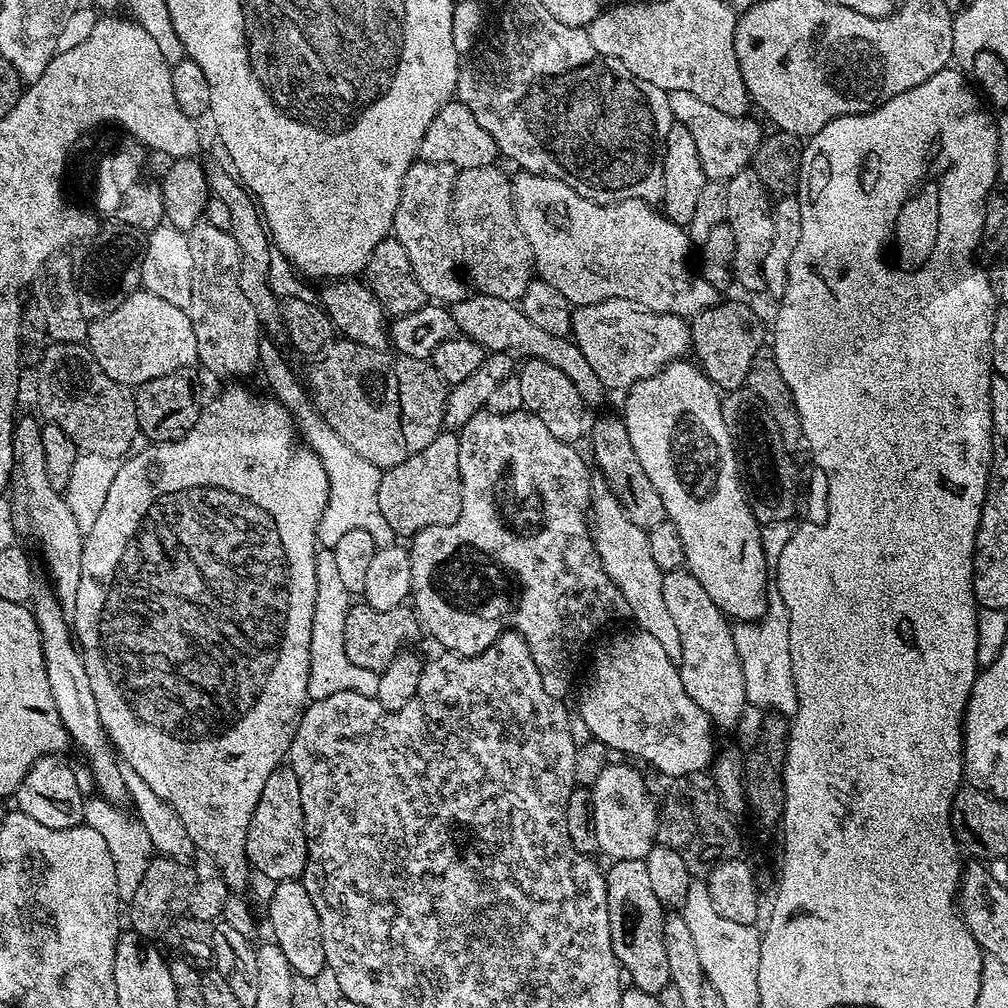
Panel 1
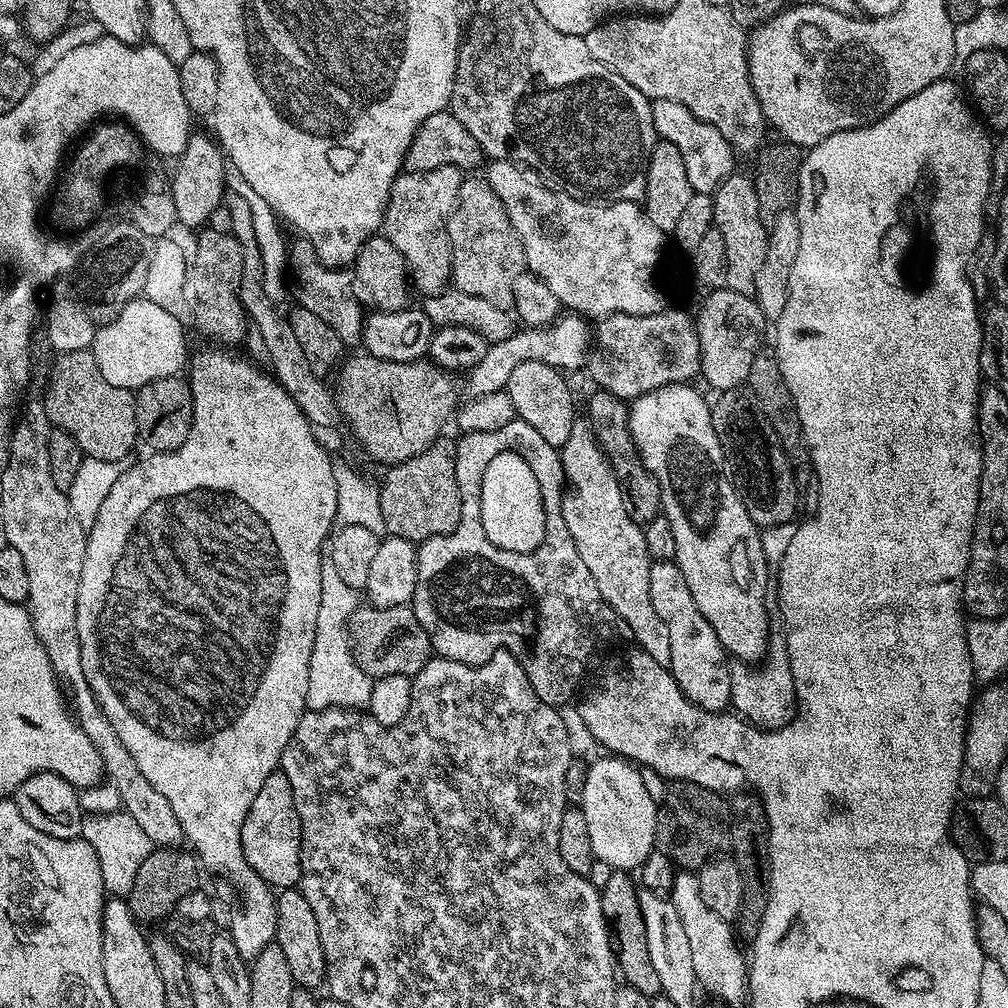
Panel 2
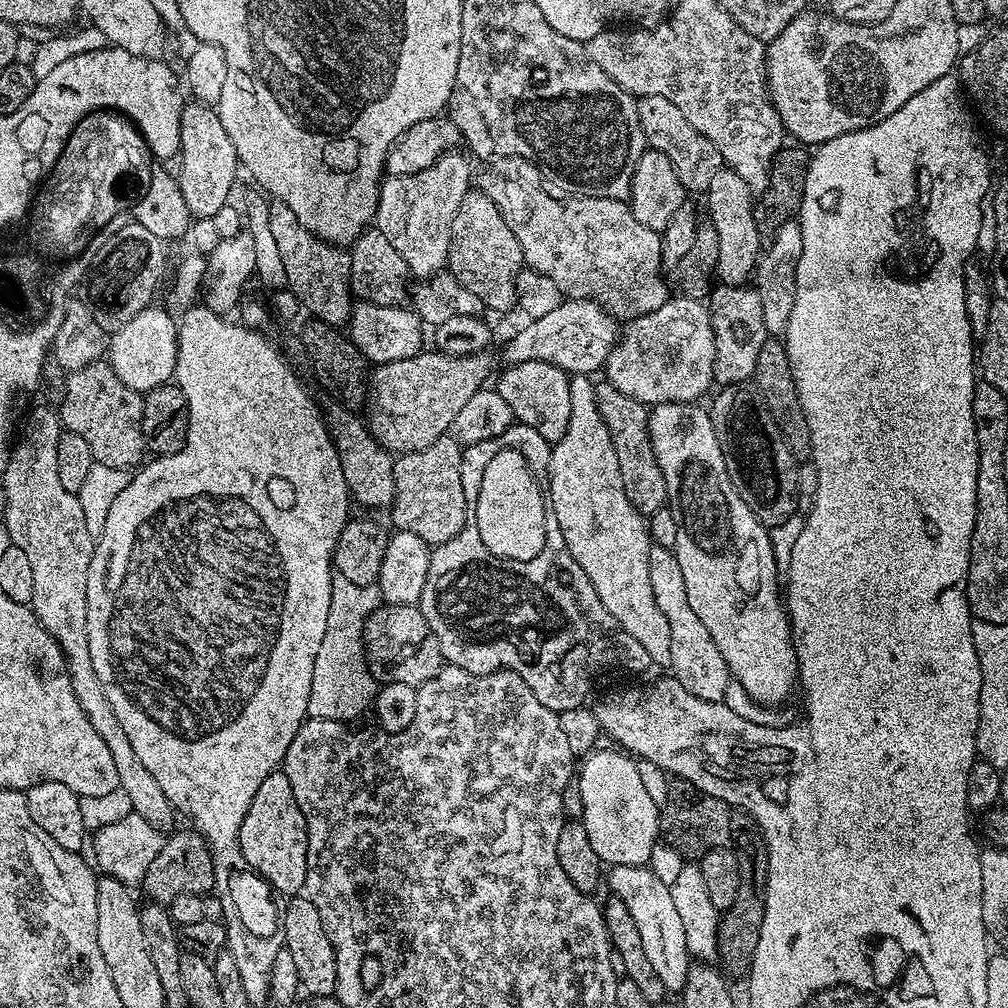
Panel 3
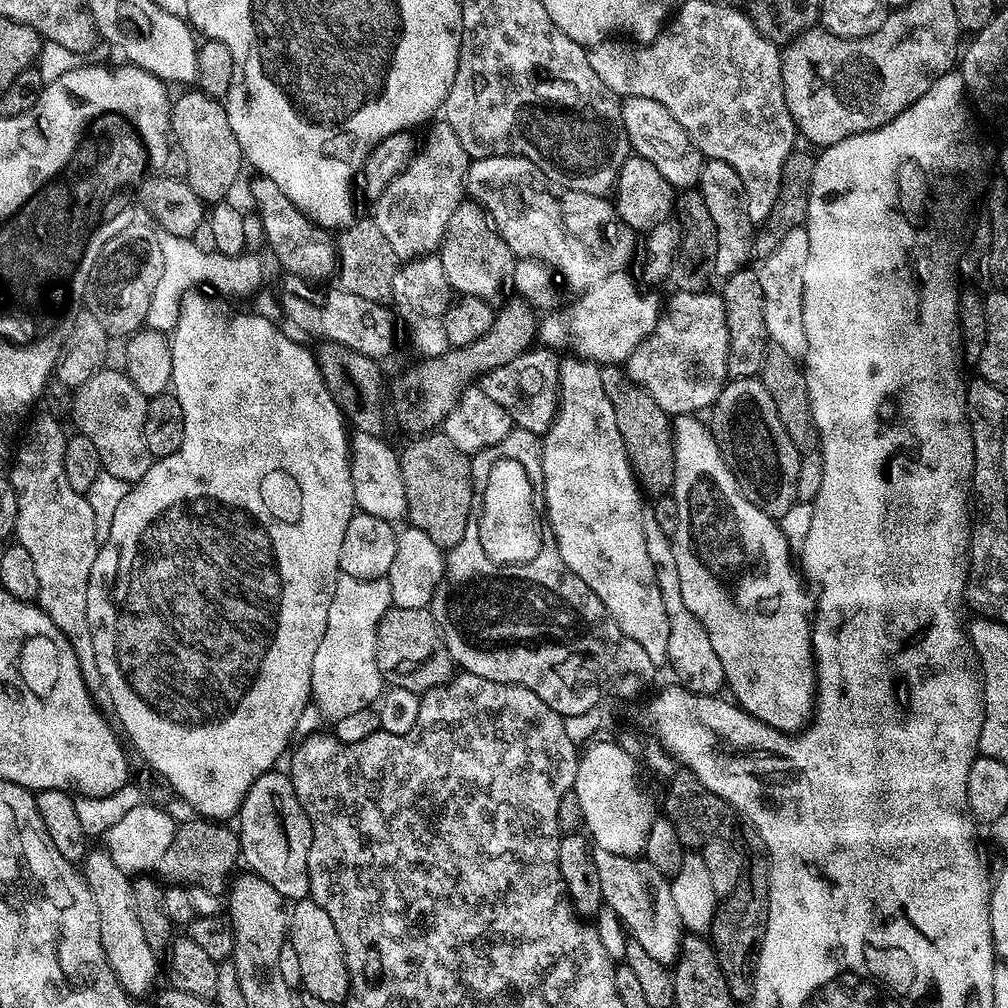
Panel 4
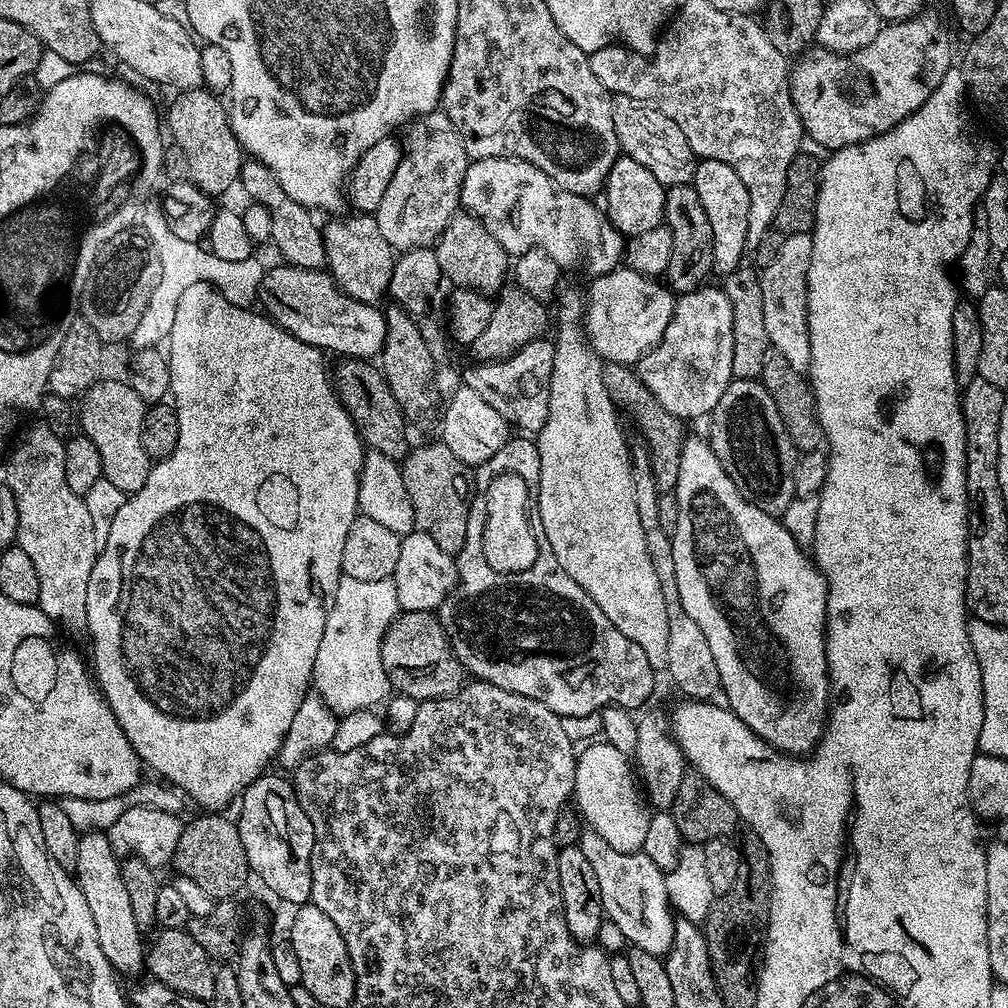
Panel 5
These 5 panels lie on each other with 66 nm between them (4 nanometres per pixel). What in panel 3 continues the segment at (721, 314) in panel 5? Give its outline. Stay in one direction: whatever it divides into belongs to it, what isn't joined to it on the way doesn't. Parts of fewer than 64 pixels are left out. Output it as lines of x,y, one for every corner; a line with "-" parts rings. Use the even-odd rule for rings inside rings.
673,296
673,300
665,299
658,310
629,319
628,329
623,329
603,366
606,379
622,394
649,406
699,401
699,396
714,384
714,330
707,303

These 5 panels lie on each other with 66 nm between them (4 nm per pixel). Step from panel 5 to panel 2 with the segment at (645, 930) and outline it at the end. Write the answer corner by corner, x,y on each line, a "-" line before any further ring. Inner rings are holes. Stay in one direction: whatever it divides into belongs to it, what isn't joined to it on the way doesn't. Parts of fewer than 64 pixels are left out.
644,890
639,893
642,922
646,924
646,950
650,950
650,962
663,996
670,1000
683,1002
696,996
698,981
696,978
696,956
690,954
690,941
682,927
682,918
667,895
656,890

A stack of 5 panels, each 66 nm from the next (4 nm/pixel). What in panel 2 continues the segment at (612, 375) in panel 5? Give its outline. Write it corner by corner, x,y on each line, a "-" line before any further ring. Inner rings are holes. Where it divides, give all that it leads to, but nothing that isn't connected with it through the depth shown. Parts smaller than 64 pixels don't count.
596,390
596,393
588,400
586,422
592,427
592,432
596,435
596,440
604,452
604,457
608,459
618,478
620,488
624,491
624,504
628,508
629,514
634,517
637,524
643,526
654,517
661,515
660,487
650,474
650,470
646,470
646,466
634,446
634,438
630,434
628,425
628,409
629,405
614,394

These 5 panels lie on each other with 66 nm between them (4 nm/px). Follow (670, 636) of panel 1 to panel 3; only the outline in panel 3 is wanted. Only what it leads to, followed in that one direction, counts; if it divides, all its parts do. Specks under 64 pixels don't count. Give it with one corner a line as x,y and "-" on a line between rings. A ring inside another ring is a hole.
572,376
569,379
569,425
566,427
566,432
562,435
561,440
551,445
552,457
550,458
550,466
548,467
548,499
550,501
550,507
554,518
558,522
558,526
562,530
562,538
566,542
566,546
570,550
574,562
578,562
578,566
582,566
582,570
586,570
586,578
590,578
594,590
598,590
598,598
602,598
602,606
606,606
606,610
610,610
610,614
614,614
614,618
618,618
622,630
626,630
626,634
632,635
635,643
640,644
648,651
649,661
653,665
667,665
670,661
670,626
666,626
666,617
662,614
662,610
658,610
658,602
654,602
654,590
650,590
648,555
653,546
652,538
648,535
648,526
645,517
641,516
638,510
634,510
630,498
626,498
626,486
622,486
622,474
618,470
618,454
614,454
614,442
610,442
610,430
606,430
606,422
602,422
602,414
598,414
598,402
594,398
595,389
595,383
588,376

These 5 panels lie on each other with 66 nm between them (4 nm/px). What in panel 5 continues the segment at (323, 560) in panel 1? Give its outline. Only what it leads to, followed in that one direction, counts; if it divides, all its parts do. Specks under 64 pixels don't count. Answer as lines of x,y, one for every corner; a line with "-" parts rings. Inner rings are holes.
341,575
334,602
328,608
318,658
314,658
312,684
315,695
337,718
383,705
393,691
382,666
382,638
402,609
392,579
362,582

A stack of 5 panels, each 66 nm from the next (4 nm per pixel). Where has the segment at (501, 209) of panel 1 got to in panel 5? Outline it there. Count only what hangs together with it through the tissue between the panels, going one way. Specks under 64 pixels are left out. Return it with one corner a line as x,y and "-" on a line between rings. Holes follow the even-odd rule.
457,214
453,216
452,220
444,227
444,233
440,235
440,239
434,245
434,251
438,258
438,266
441,273
445,277
448,276
453,281
453,285
462,288
473,288
485,294
499,293
500,289
505,287
507,278
510,276
510,257
506,249
496,241
494,234
490,234
490,230
482,221
477,220
471,214

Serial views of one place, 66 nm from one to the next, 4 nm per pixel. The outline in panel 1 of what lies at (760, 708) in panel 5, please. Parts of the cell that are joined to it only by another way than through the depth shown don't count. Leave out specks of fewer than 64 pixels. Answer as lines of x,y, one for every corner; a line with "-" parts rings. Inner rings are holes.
683,359
676,360
673,364
667,364
662,371
650,378
637,380
631,388
627,389
625,396
628,397
624,400
622,419
626,426
626,434
630,434
630,446
634,446
634,454
638,454
638,462
642,462
642,470
646,470
646,478
650,478
650,482
654,482
654,490
658,490
658,494
662,494
662,506
666,506
668,519
678,530
680,545
684,547
684,563
687,572
700,583
702,590
710,598
710,602
714,602
714,606
720,609
729,621
755,622
759,620
767,610
770,599
769,593
764,593
767,588
770,588
770,569
766,562
766,554
762,550
762,538
760,537
762,525
754,518
748,505
748,499
744,497
744,486
740,483
738,475
738,452
732,443
732,436
726,430
726,422
722,422
720,410
722,400
718,395
716,385
704,377
704,373
695,363

